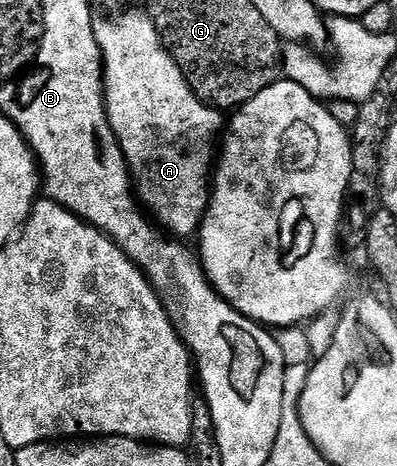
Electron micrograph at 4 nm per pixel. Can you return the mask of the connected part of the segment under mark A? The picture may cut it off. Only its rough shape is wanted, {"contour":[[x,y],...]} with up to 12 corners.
{"contour":[[140,18],[98,28],[141,203],[197,233],[218,117]]}

